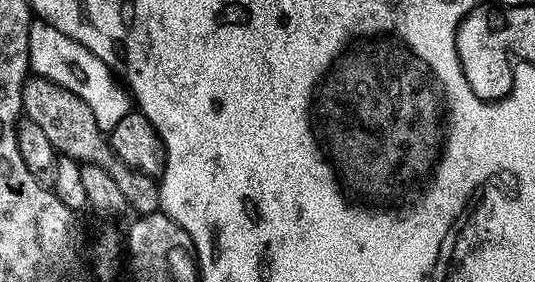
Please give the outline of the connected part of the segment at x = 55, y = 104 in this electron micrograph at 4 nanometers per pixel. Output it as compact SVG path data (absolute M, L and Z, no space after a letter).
M35 74L29 75L24 81L22 90L22 112L30 122L34 122L50 138L57 153L69 156L72 160L78 160L81 164L93 164L102 166L114 178L118 190L126 197L129 209L136 216L145 216L161 211L160 186L155 176L147 176L138 168L133 168L125 160L114 158L112 147L108 144L105 129L98 126L94 120L94 114L90 114L90 106L78 98L70 90L50 82L46 78Z

